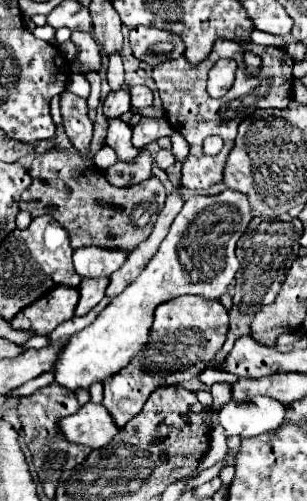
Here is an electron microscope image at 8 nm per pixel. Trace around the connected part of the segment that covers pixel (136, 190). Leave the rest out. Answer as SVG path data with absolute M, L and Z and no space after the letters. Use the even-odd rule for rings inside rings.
M55 150L35 156L29 168L29 176L33 182L21 194L19 210L29 212L31 218L37 218L41 214L53 216L67 230L71 248L95 244L103 248L127 248L131 252L153 230L153 224L167 196L163 184L157 178L149 178L133 188L115 188L105 180L103 174L79 174L79 164L67 166L67 160L79 162L79 158L67 158L67 152L55 154ZM55 158L63 158L65 164L55 164Z

